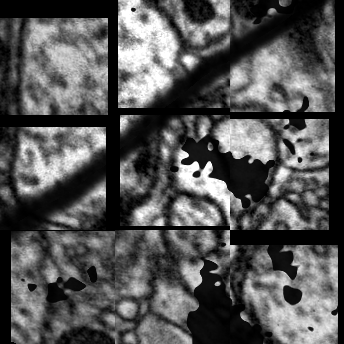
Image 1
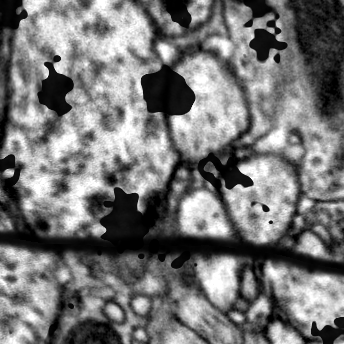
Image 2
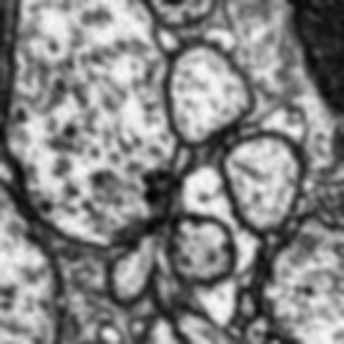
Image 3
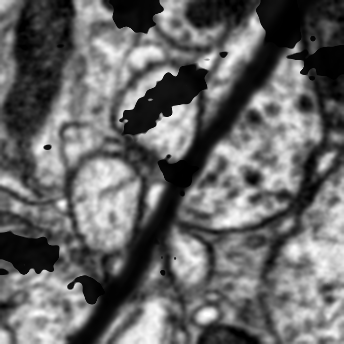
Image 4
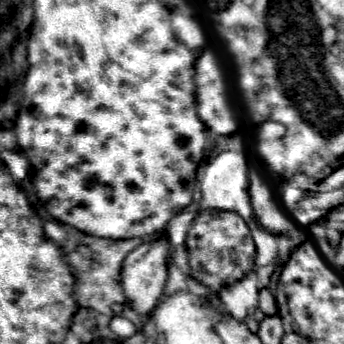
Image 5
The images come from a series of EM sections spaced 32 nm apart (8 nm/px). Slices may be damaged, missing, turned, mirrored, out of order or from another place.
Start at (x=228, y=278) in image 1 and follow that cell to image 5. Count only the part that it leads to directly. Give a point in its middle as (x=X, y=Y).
(x=267, y=304)

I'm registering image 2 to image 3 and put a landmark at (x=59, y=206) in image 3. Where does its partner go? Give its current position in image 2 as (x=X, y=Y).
(x=56, y=227)

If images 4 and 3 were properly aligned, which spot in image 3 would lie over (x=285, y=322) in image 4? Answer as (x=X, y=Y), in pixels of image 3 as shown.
(x=46, y=331)

